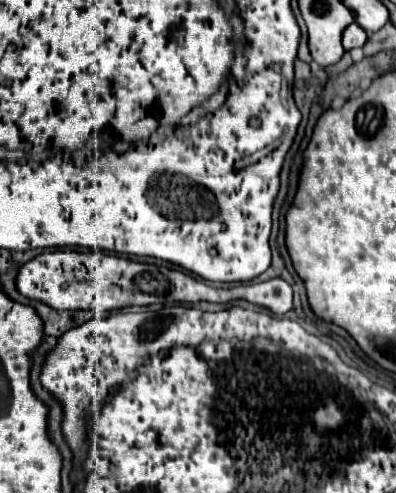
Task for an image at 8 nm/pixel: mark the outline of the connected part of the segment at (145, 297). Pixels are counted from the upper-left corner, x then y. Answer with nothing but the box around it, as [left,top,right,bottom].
[17,250,293,314]

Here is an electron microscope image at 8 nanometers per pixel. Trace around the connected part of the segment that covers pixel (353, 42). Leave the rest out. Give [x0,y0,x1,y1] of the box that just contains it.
[343,22,367,50]

